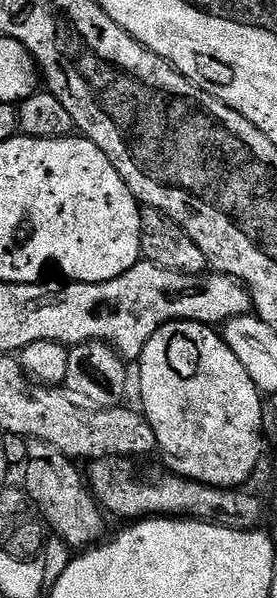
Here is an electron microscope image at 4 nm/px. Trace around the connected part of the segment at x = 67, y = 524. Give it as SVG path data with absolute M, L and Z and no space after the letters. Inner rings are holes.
M33 439L28 444L28 459L22 467L24 472L22 487L27 498L31 502L33 499L37 509L44 514L43 522L50 528L51 534L53 531L68 547L88 549L105 538L106 515L86 486L82 471L76 467L79 466L58 449L54 449L54 445L46 445L46 441Z

